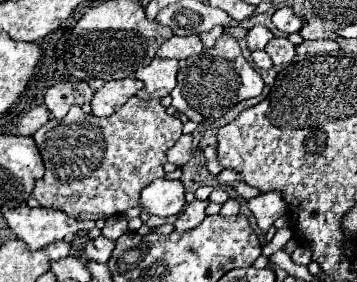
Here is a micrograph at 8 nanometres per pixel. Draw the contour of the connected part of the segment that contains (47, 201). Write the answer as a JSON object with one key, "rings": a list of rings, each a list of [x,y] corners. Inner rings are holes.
{"rings":[[[132,96],[118,112],[110,118],[96,118],[94,114],[84,114],[82,108],[72,106],[64,120],[48,120],[38,132],[34,140],[44,158],[46,174],[42,180],[36,180],[32,196],[44,208],[54,208],[66,212],[74,220],[100,220],[110,218],[114,214],[124,214],[128,208],[140,204],[140,192],[156,178],[164,176],[166,150],[176,144],[182,136],[182,122],[176,116],[166,114],[166,108],[160,100],[140,100]]]}

